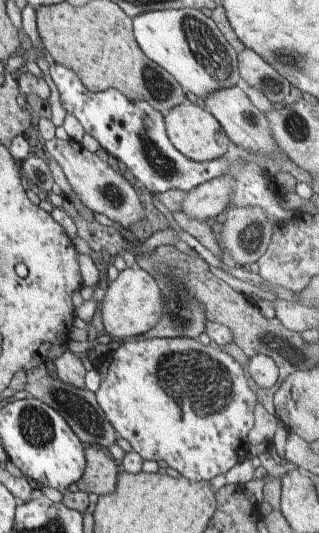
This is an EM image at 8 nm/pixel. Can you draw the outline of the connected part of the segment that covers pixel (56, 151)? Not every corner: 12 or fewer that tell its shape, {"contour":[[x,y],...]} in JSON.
{"contour":[[74,139],[43,148],[92,212],[126,230],[145,218],[128,180]]}

